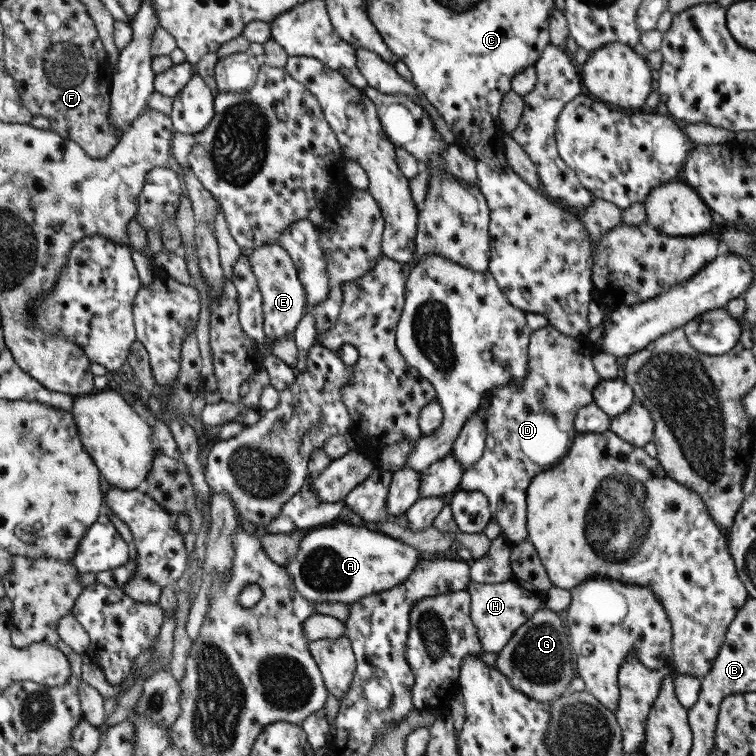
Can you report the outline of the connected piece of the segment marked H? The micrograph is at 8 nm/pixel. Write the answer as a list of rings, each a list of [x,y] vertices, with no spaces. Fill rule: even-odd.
[[[515,576],[497,584],[483,584],[470,580],[466,591],[470,594],[470,619],[484,652],[498,653],[513,632],[544,604],[542,592]]]

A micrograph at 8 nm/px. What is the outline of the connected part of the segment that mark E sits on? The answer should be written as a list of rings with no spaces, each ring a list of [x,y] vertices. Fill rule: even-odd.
[[[266,244],[259,248],[243,250],[257,281],[262,296],[263,332],[272,341],[294,331],[296,322],[303,316],[305,295],[289,255],[278,244]]]

